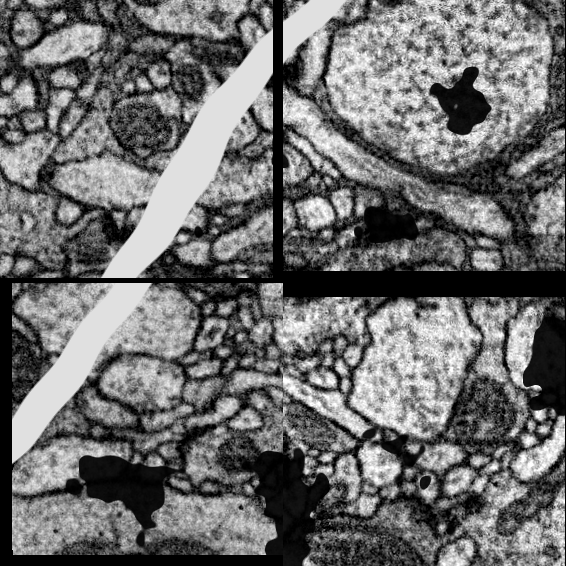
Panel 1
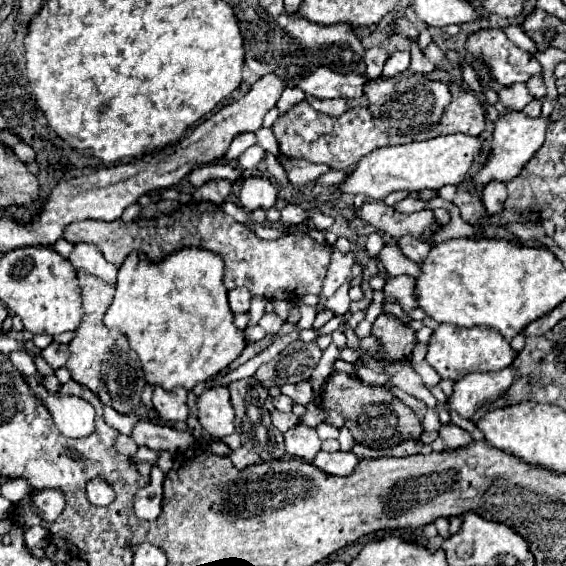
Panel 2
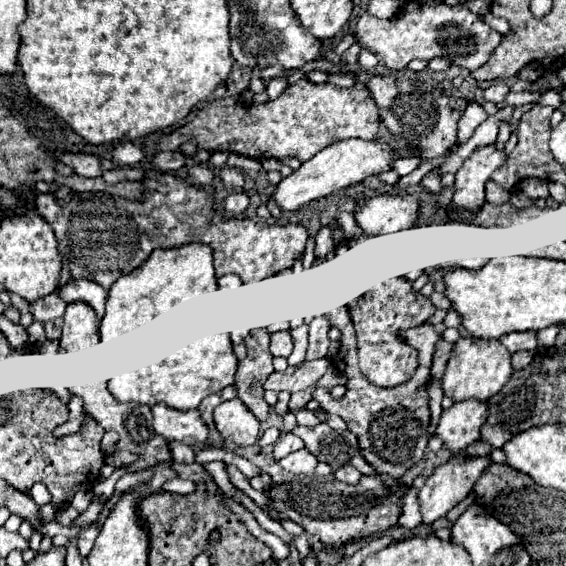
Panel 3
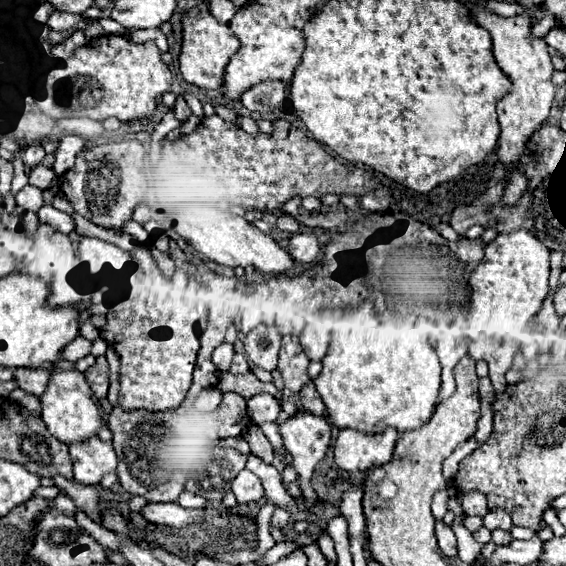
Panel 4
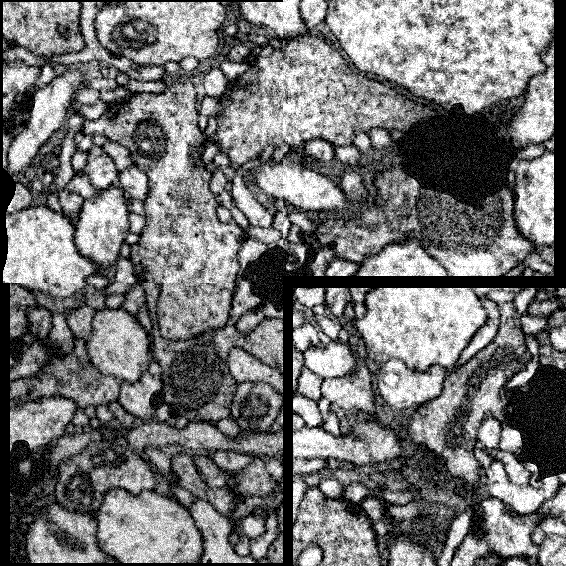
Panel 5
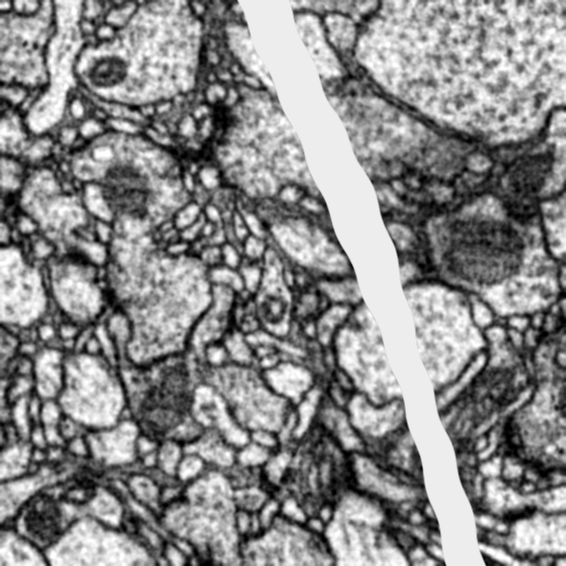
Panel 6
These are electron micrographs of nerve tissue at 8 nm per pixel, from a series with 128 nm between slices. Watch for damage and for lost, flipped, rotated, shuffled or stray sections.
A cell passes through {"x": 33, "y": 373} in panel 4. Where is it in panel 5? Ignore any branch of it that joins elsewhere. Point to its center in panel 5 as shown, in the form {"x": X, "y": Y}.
{"x": 80, "y": 322}

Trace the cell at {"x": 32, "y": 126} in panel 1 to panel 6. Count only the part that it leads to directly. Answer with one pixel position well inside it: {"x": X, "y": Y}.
{"x": 67, "y": 137}

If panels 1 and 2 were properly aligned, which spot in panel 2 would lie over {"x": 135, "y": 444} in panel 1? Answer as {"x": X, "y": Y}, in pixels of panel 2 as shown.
{"x": 471, "y": 406}

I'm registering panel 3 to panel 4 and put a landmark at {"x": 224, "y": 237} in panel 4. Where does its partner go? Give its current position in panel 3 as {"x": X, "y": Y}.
{"x": 298, "y": 189}

